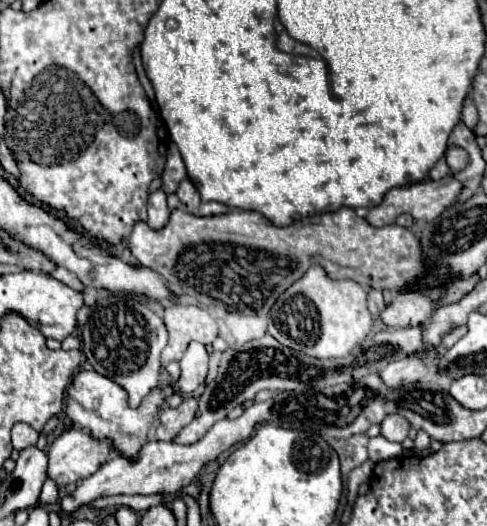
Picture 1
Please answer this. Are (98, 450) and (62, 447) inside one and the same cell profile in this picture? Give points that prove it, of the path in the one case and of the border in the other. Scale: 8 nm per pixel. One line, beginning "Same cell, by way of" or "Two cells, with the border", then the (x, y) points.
Same cell, by way of (70, 441)

